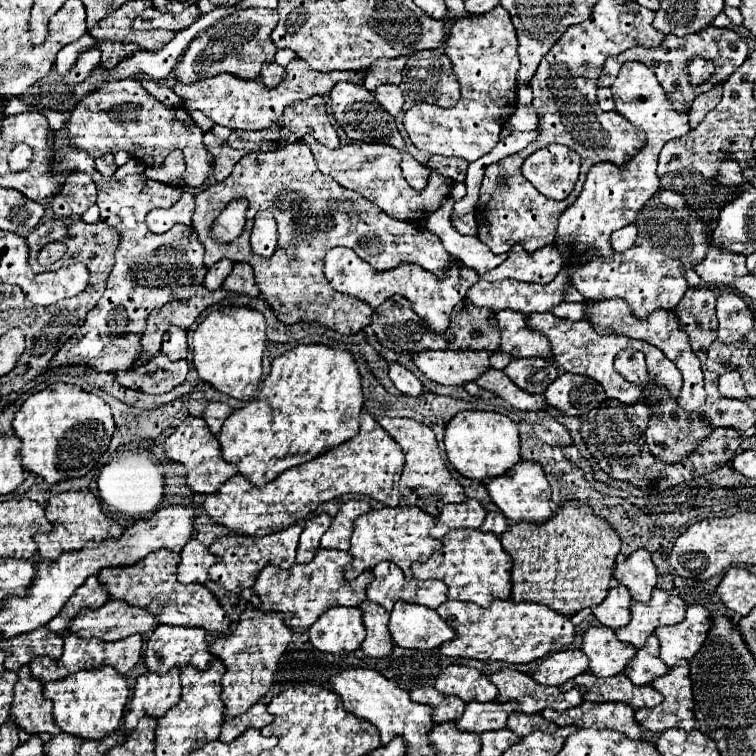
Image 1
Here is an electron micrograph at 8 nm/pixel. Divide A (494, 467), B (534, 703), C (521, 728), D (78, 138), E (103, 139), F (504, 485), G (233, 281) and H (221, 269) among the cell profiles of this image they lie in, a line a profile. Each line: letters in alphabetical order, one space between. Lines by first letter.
A
B
C
D E
F
G
H

